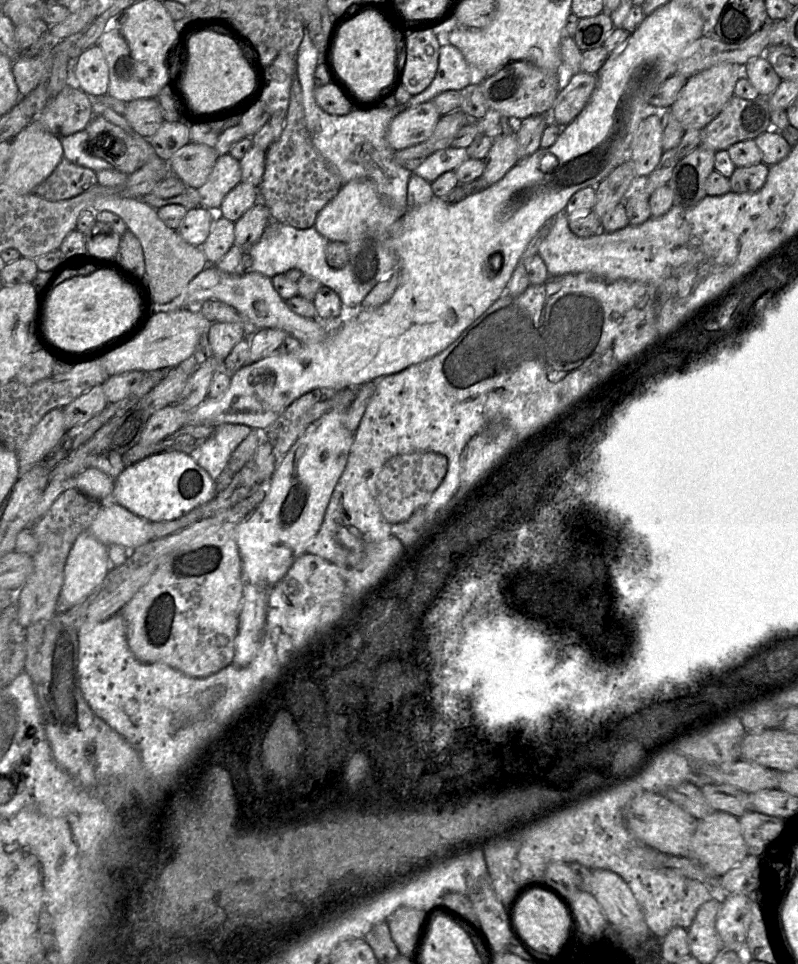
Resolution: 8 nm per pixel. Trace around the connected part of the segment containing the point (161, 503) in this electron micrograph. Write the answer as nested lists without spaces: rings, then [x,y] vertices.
[[[168,450],[154,453],[125,467],[114,480],[111,501],[151,521],[171,521],[210,502],[217,493],[216,480],[185,452]]]

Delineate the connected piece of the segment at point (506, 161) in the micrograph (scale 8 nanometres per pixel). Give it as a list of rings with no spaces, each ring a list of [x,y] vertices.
[[[515,133],[503,134],[493,138],[492,146],[484,159],[485,168],[480,178],[489,186],[502,180],[520,161]]]

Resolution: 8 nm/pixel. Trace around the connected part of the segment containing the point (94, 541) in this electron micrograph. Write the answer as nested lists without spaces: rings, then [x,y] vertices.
[[[89,530],[82,532],[69,552],[60,594],[60,611],[85,600],[104,580],[110,570],[108,547]]]

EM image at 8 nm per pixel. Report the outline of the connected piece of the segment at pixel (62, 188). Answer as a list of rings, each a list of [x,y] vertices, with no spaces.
[[[63,158],[52,174],[34,189],[33,194],[51,202],[63,201],[80,195],[96,183],[94,170]]]

